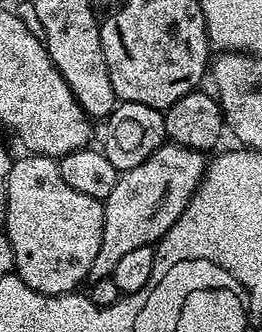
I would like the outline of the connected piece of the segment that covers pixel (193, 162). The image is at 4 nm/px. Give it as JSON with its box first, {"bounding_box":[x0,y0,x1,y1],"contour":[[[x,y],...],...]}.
{"bounding_box":[89,143,206,282],"contour":[[[166,143],[154,151],[146,163],[138,163],[138,167],[125,170],[103,202],[102,244],[90,267],[89,280],[93,282],[111,276],[115,264],[127,252],[143,245],[155,246],[166,235],[166,231],[174,227],[182,211],[186,211],[194,191],[204,178],[205,168],[206,157],[201,150]]]}

